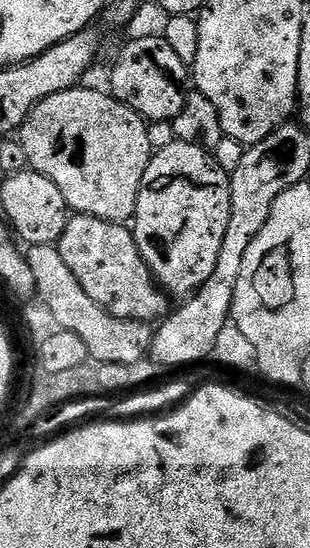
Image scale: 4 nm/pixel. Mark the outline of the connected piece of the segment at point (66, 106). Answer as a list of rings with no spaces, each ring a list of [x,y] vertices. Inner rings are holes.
[[[84,88],[67,89],[42,99],[20,126],[18,140],[26,151],[29,166],[46,175],[46,179],[62,191],[62,199],[66,199],[73,214],[85,213],[107,221],[131,222],[136,215],[142,179],[154,152],[147,139],[148,125],[144,118],[113,97],[111,92]]]

